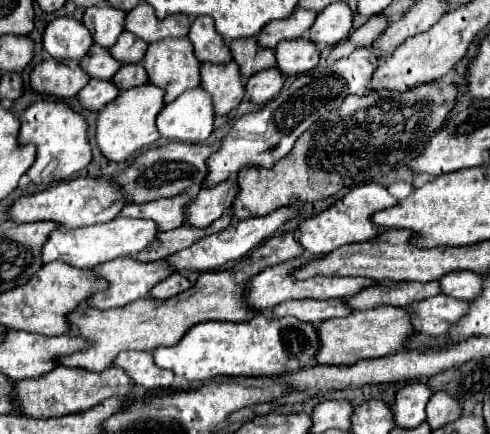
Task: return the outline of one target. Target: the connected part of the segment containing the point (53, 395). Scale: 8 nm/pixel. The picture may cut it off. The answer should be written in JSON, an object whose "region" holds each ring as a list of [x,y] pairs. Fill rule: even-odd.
{"region":[[[56,367],[50,373],[36,377],[34,381],[18,381],[16,387],[16,401],[22,405],[20,413],[30,415],[30,417],[62,417],[66,413],[78,413],[92,409],[92,405],[100,405],[108,397],[116,395],[128,395],[134,391],[134,381],[122,373],[118,367],[110,367],[102,373],[94,373],[88,369],[70,369],[70,367]]]}

